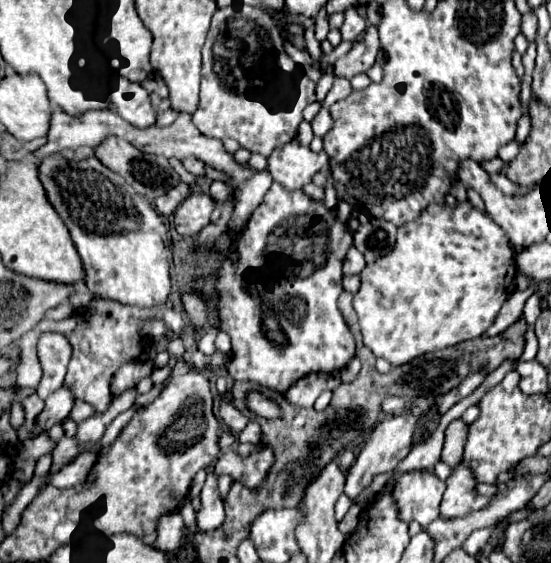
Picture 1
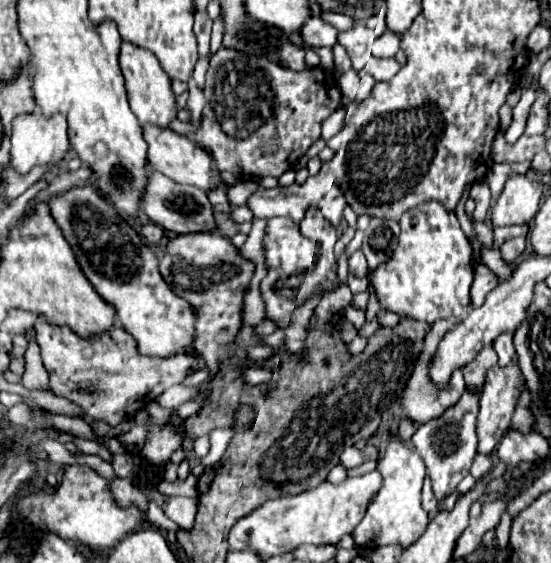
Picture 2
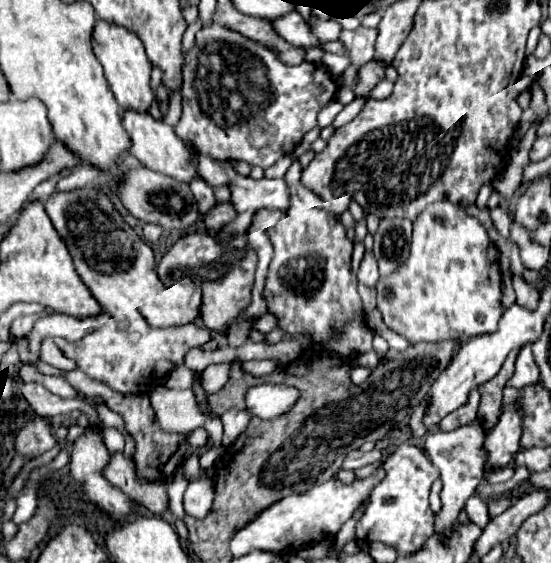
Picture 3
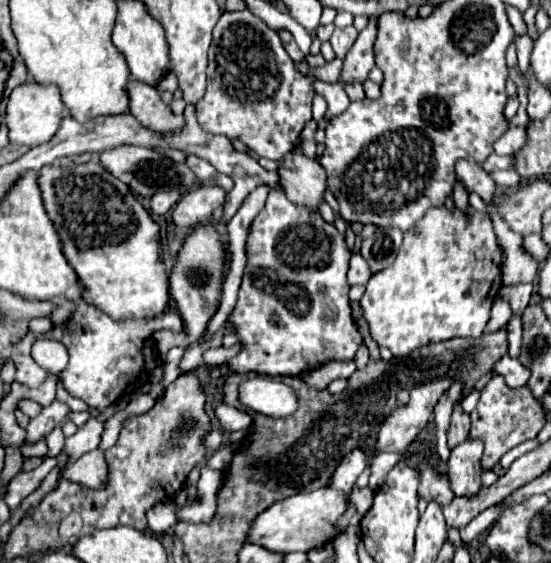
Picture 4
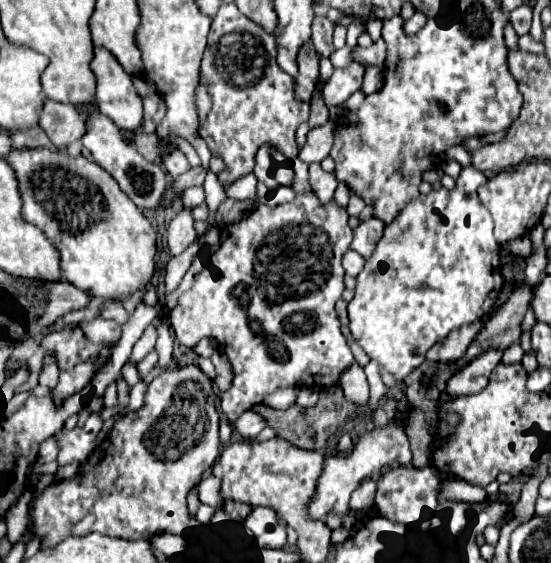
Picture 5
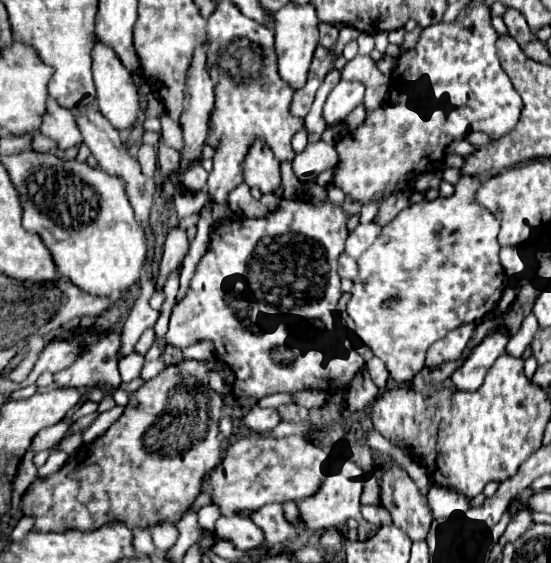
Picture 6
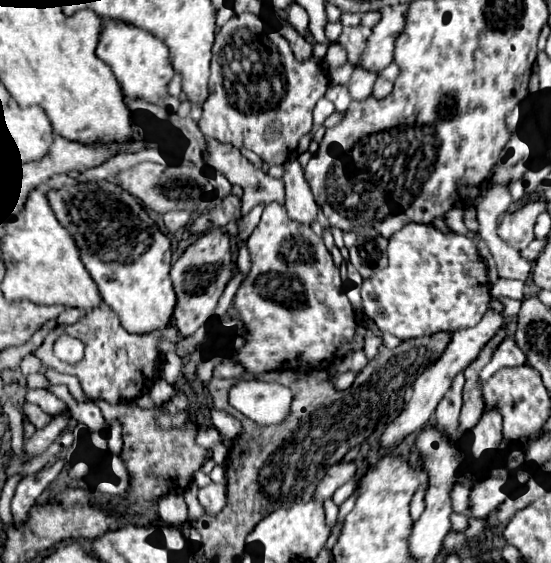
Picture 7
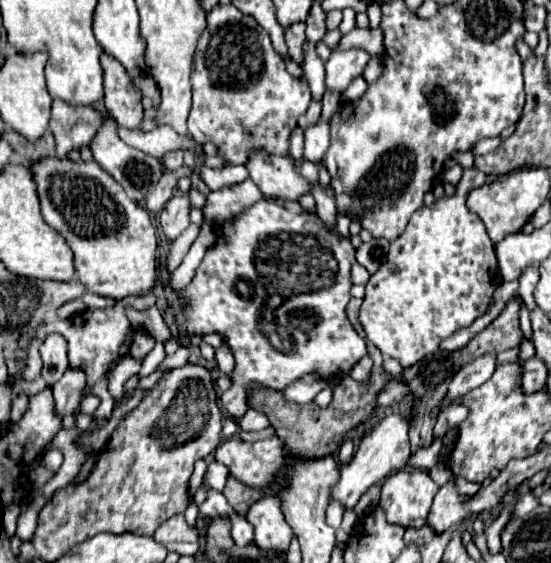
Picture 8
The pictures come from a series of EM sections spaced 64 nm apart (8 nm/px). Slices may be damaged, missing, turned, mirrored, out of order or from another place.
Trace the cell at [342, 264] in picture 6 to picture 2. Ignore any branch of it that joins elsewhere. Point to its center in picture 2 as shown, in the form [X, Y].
[358, 265]

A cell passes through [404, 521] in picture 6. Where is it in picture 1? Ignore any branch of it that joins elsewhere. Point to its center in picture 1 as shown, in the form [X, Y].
[419, 495]

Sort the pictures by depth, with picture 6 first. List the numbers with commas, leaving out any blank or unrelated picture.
6, 5, 8, 1, 4, 7, 3, 2

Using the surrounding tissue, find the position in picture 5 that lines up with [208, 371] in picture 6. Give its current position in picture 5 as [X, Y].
[207, 369]

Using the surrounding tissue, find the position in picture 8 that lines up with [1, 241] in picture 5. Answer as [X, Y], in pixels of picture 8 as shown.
[10, 241]

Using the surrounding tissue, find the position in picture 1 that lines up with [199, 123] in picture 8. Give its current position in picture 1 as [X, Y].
[210, 122]

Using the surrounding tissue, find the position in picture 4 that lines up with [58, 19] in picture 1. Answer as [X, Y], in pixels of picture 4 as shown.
[76, 15]

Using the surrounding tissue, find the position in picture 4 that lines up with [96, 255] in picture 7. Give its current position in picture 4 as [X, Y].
[83, 245]

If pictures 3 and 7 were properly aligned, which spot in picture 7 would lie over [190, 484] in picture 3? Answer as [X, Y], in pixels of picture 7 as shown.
[201, 486]

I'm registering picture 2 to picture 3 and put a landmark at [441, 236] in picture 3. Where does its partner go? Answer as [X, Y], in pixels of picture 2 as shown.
[424, 229]

